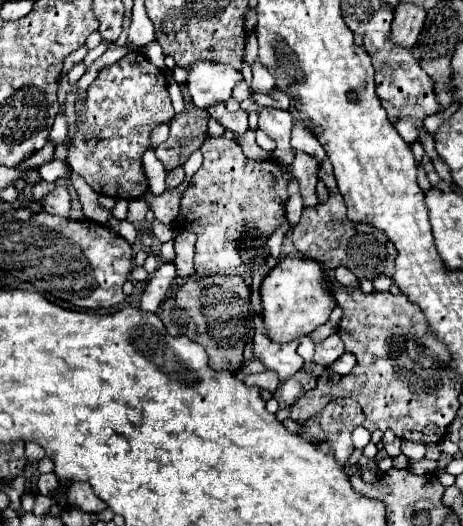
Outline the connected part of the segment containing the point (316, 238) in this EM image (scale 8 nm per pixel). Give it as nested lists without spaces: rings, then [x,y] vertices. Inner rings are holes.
[[[323,160],[317,170],[319,180],[325,182],[329,190],[329,198],[325,202],[319,202],[313,208],[303,208],[301,220],[293,226],[293,244],[295,248],[309,260],[315,260],[321,264],[323,270],[331,270],[337,266],[347,266],[357,278],[373,280],[377,274],[393,276],[393,262],[397,258],[397,250],[391,242],[385,240],[385,236],[379,236],[381,232],[367,224],[355,224],[347,220],[345,216],[345,204],[343,196],[339,194],[335,186],[335,176],[329,160]]]

